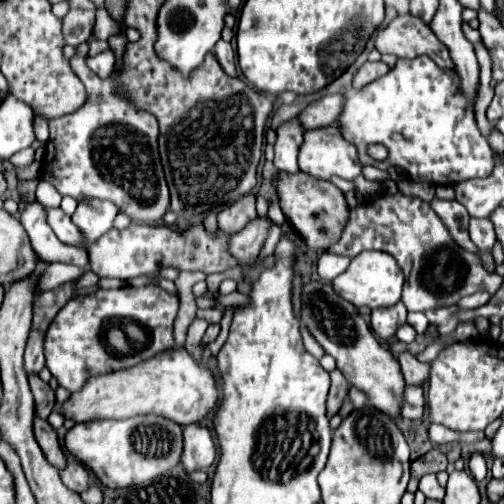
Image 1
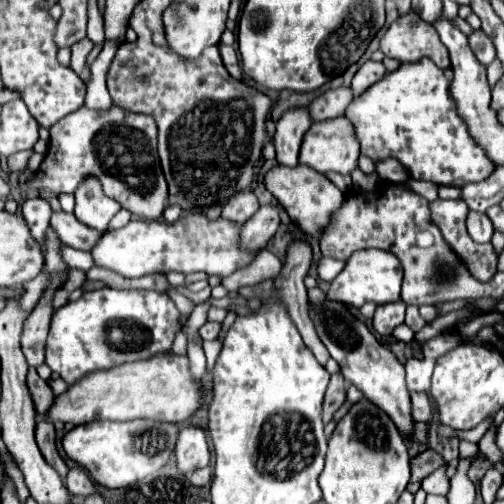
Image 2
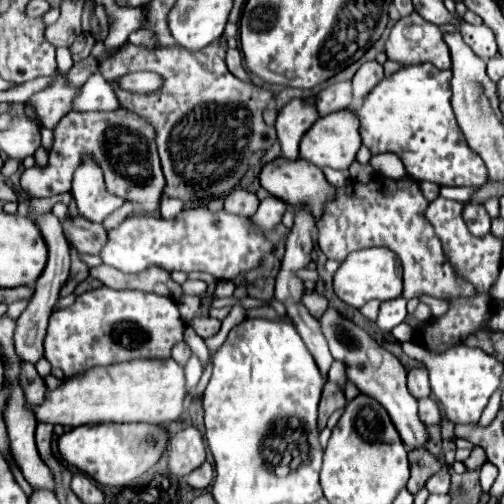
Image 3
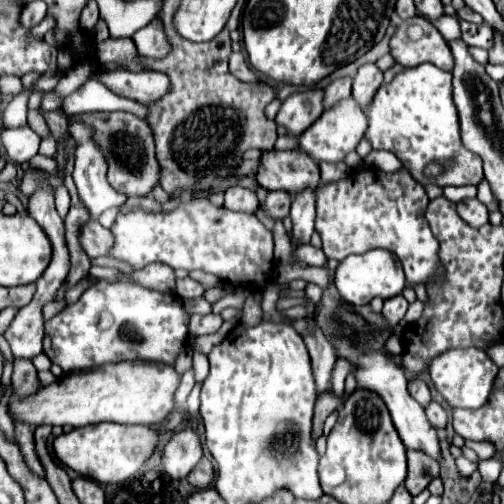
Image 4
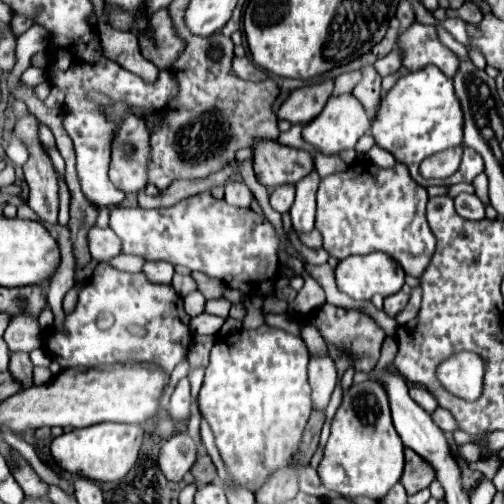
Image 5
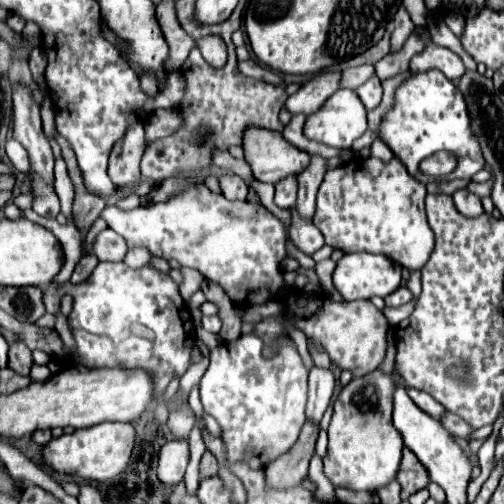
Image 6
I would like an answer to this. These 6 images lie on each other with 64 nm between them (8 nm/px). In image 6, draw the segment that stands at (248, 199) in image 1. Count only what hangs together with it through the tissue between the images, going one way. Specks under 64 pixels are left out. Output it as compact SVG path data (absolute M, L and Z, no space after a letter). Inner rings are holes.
M222 176L220 188L228 200L246 200L248 198L248 186L238 176Z

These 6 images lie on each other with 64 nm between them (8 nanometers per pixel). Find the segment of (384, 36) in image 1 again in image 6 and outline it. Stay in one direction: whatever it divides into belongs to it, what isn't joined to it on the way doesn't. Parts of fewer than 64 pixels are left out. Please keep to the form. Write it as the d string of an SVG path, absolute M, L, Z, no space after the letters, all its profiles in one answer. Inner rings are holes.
M432 40L426 42L424 50L420 54L416 54L410 60L410 72L426 72L430 68L438 68L440 72L444 72L446 78L450 80L458 80L464 74L464 64L462 60L448 48L442 48L438 44L434 44Z

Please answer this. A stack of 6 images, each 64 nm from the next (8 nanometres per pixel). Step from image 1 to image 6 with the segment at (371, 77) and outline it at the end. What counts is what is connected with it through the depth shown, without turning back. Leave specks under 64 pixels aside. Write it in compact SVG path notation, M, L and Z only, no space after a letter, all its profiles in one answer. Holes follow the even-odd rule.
M372 74L362 86L356 88L356 94L358 94L358 98L362 100L362 104L364 104L366 110L374 110L374 108L380 104L380 100L382 100L380 78L378 78L376 74Z

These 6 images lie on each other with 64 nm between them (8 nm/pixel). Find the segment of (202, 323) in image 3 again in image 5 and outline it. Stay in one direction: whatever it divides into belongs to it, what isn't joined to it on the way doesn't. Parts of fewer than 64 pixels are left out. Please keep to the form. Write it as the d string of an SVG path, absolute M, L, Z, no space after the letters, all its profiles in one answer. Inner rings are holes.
M198 314L190 320L190 328L194 334L218 334L224 324L224 318L212 314Z

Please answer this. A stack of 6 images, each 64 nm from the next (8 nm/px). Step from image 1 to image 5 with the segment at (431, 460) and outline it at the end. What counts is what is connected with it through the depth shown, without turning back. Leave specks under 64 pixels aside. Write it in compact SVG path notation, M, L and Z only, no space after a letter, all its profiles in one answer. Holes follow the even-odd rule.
M404 450L406 456L406 466L404 466L404 474L402 474L402 484L406 488L408 494L416 494L424 488L430 486L430 482L434 480L434 468L416 452L412 450Z

